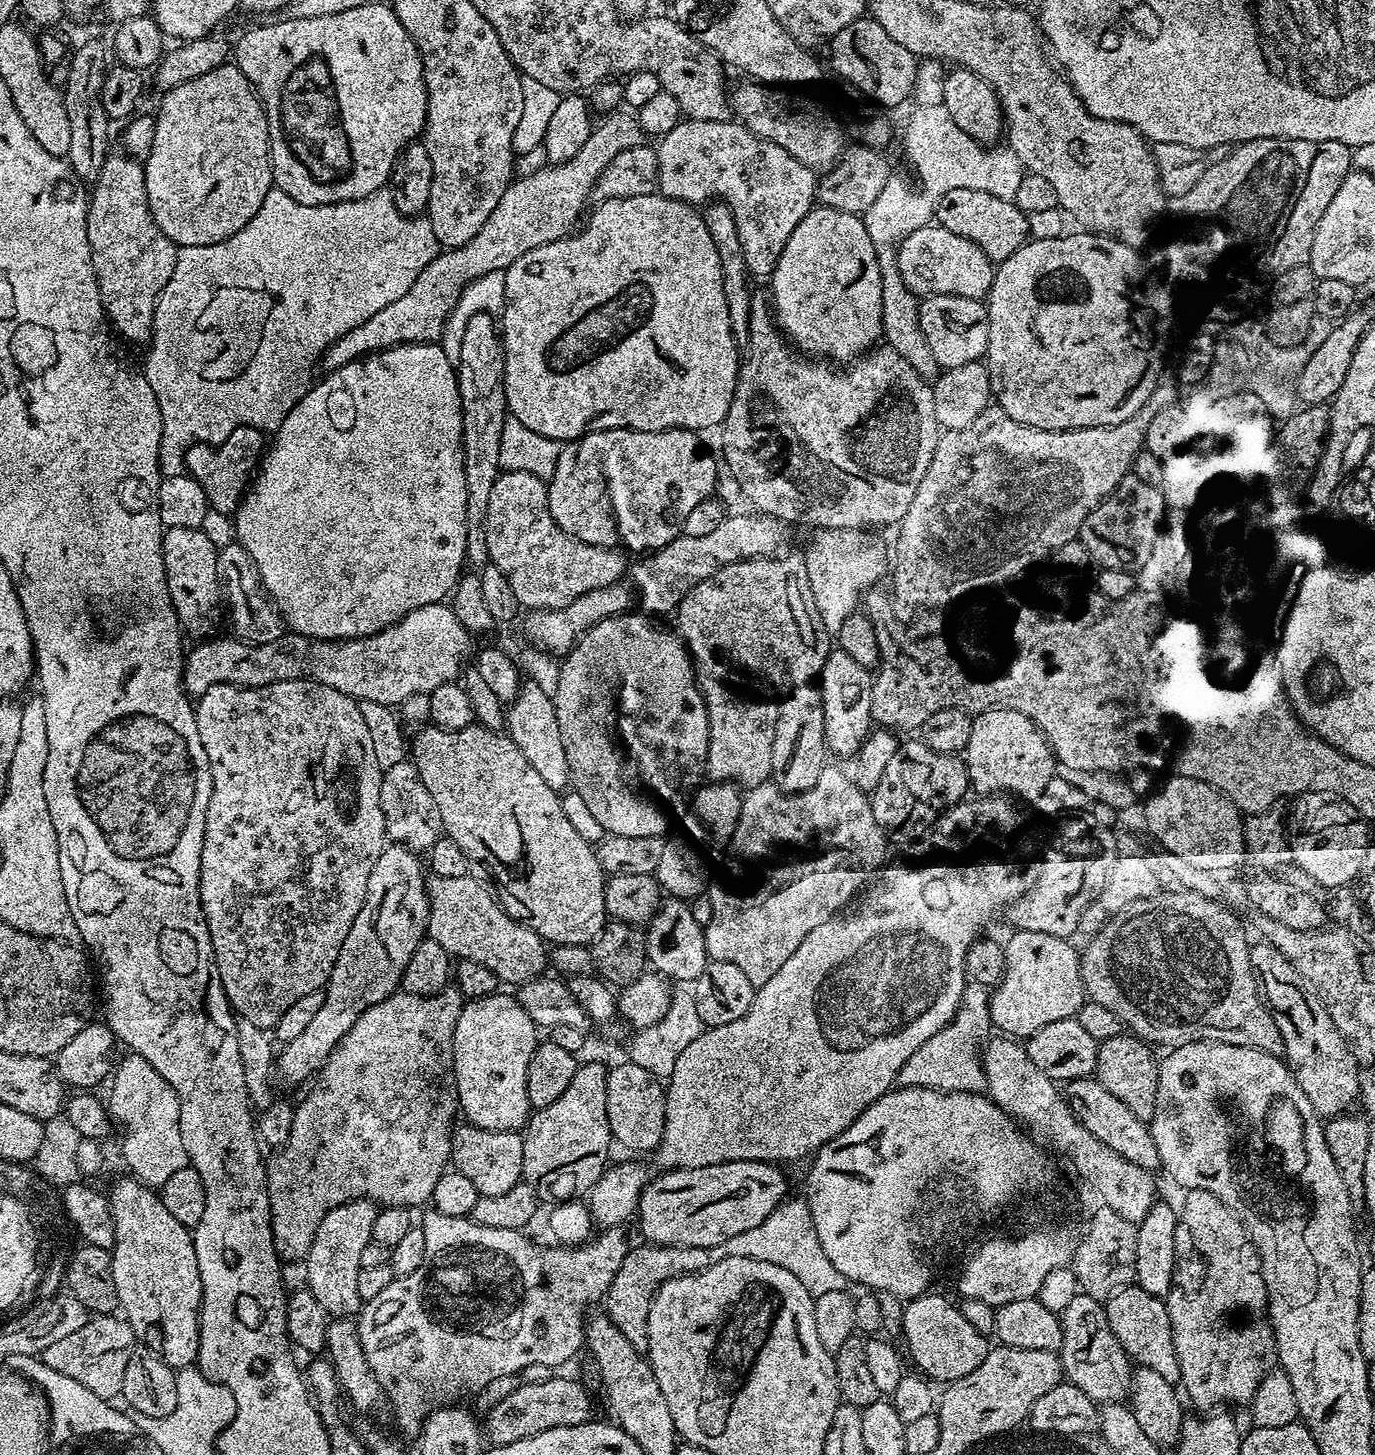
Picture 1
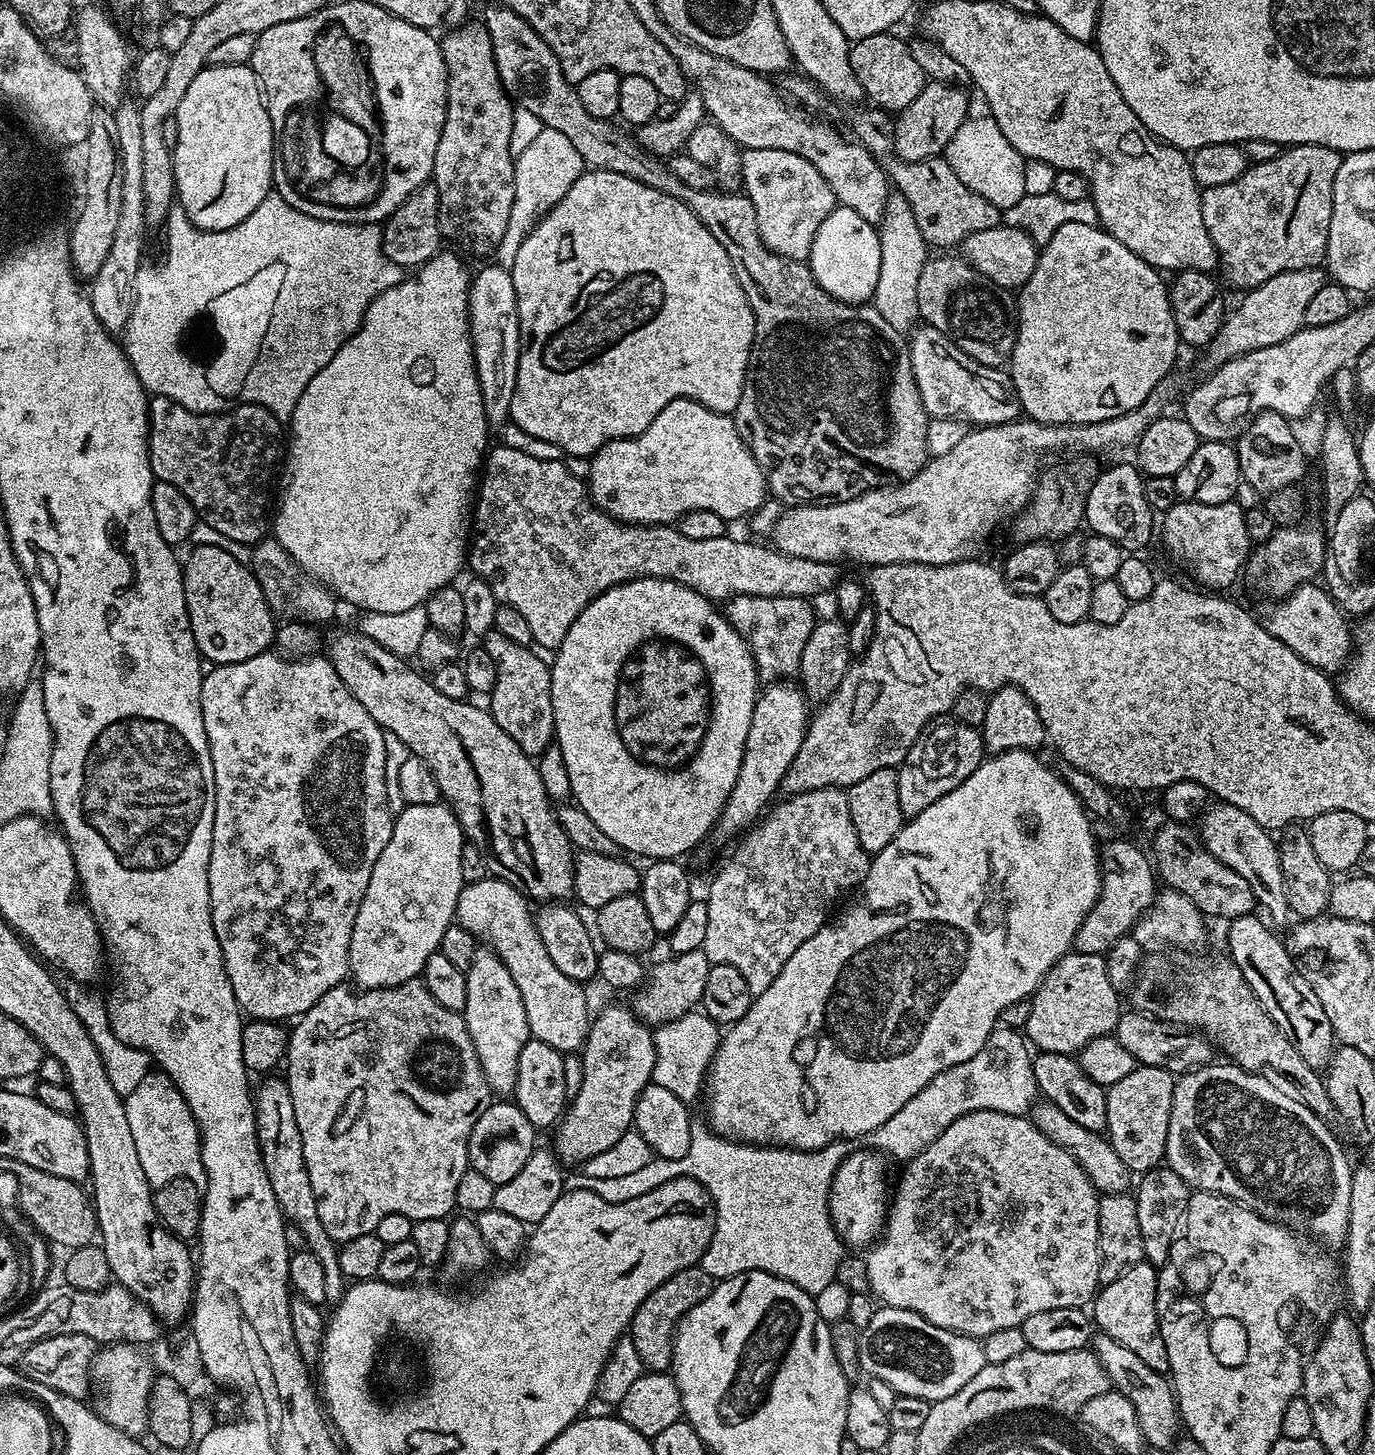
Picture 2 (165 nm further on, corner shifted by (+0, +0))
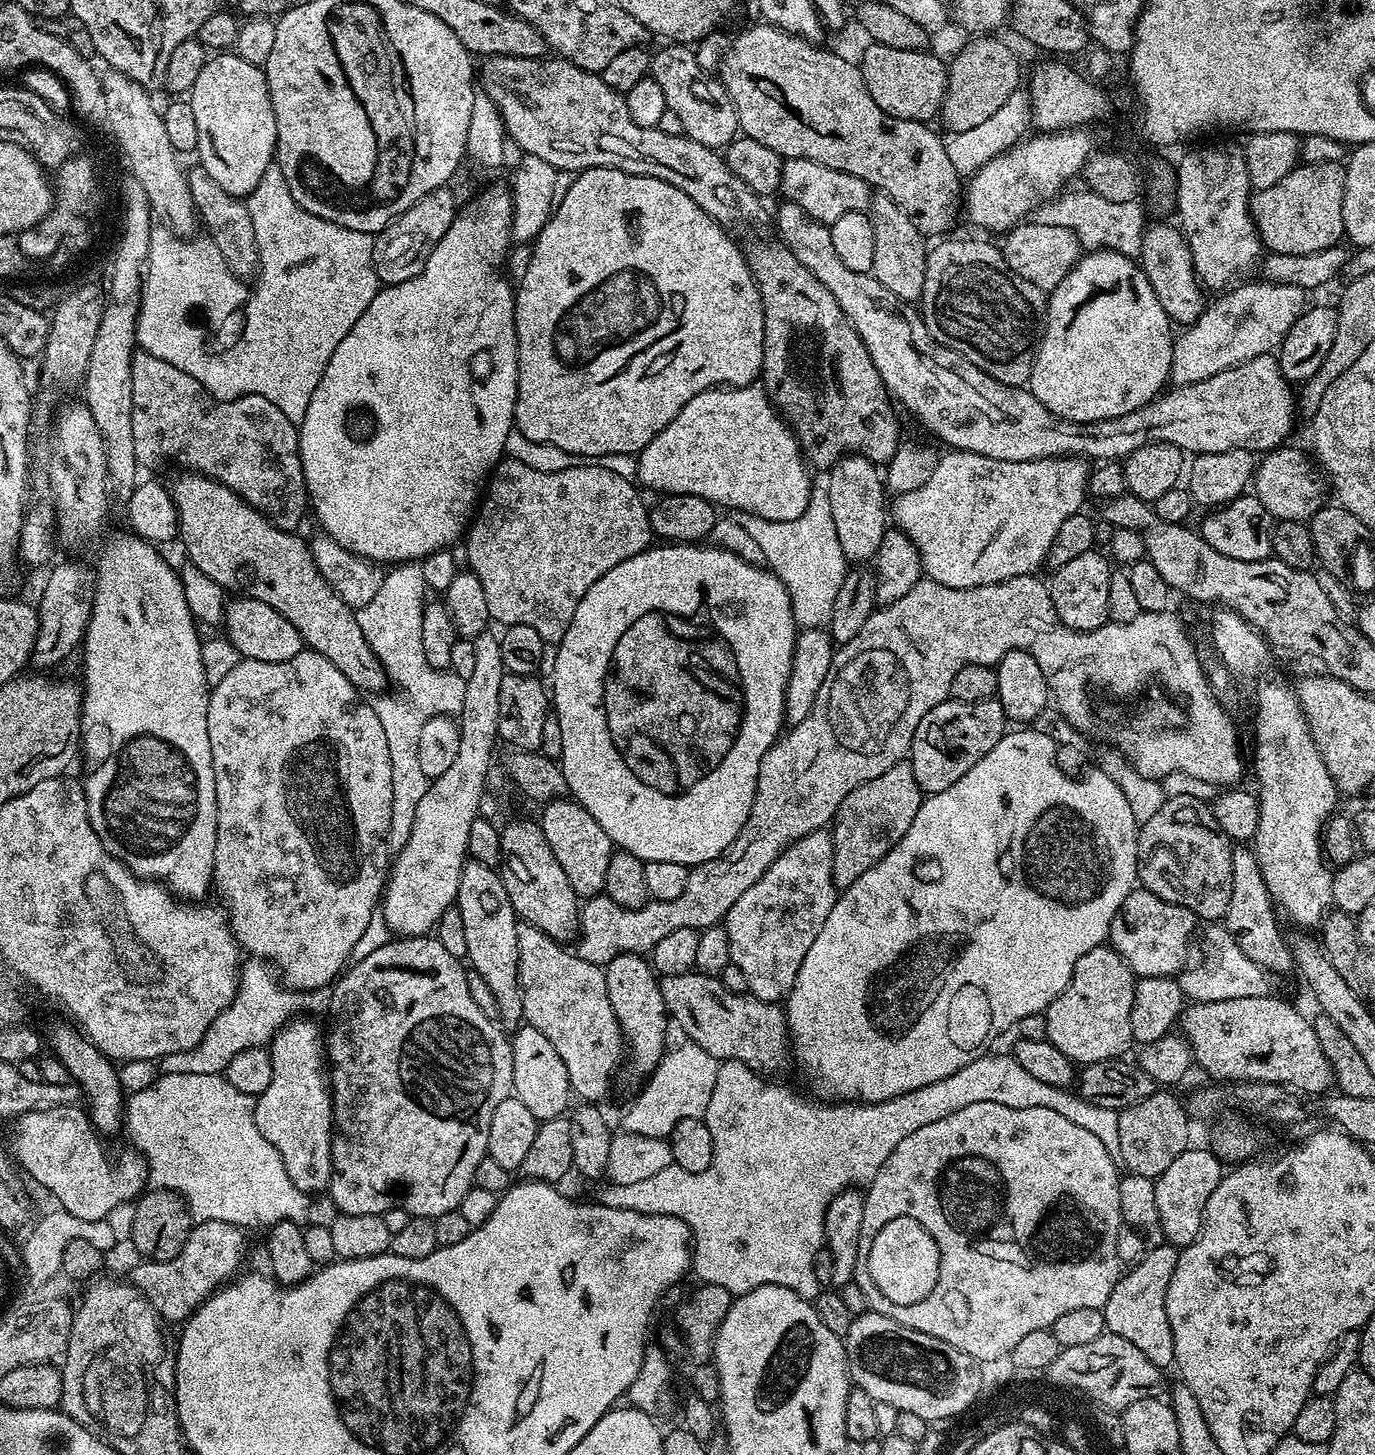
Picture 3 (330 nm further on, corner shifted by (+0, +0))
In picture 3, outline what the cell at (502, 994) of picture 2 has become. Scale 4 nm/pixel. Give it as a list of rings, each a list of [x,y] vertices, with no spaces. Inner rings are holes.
[[[469,859],[462,870],[462,882],[458,886],[455,911],[462,914],[462,927],[466,930],[466,957],[471,971],[477,972],[482,978],[486,978],[486,986],[490,986],[496,996],[496,1012],[499,1019],[516,1026],[524,1020],[524,999],[520,993],[520,975],[518,974],[518,930],[516,925],[518,917],[512,909],[512,903],[508,897],[508,891],[504,885],[501,873],[490,866],[482,866],[482,862]]]

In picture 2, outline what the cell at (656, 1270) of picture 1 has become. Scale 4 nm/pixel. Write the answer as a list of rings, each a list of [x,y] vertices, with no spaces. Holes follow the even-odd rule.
[[[699,1266],[678,1270],[678,1274],[666,1278],[666,1282],[662,1282],[662,1286],[651,1292],[642,1306],[638,1306],[630,1325],[630,1335],[638,1350],[640,1363],[649,1373],[667,1373],[671,1369],[672,1341],[676,1339],[676,1328],[681,1318],[712,1292],[713,1283],[712,1276]]]

